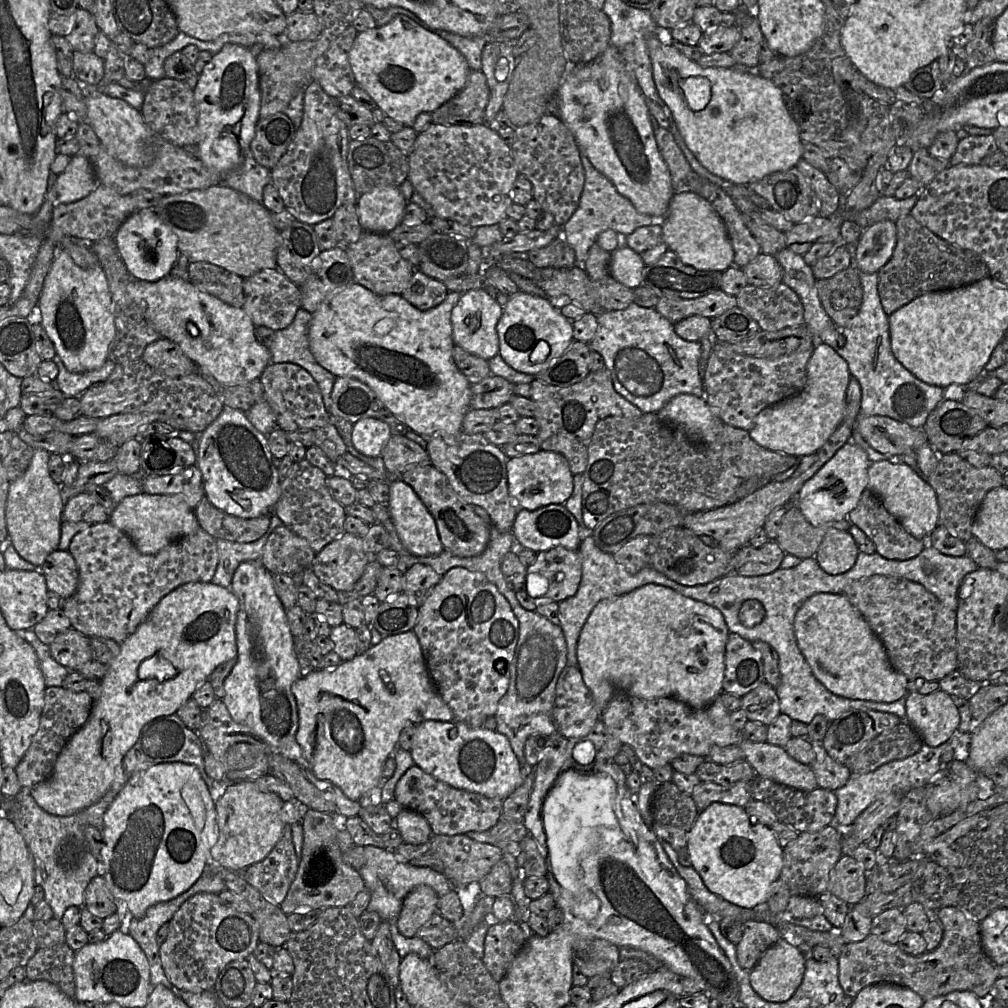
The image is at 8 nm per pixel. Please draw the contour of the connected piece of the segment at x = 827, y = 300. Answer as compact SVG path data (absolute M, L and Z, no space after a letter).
M849 267L831 278L816 280L821 304L837 328L846 327L863 302L859 270Z

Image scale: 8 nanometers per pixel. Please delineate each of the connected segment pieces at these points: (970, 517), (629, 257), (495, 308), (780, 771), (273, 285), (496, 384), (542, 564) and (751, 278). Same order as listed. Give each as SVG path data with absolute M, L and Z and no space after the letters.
M958 453L940 455L938 464L927 478L939 505L939 525L964 542L973 538L972 525L985 495L1003 486L1004 476L991 466L977 468Z
M626 245L611 253L610 275L629 288L641 286L645 266L641 256Z
M473 289L462 293L451 312L451 324L455 345L489 360L499 353L499 337L496 326L504 308L484 289Z
M745 738L738 747L759 776L797 790L811 791L818 787L811 766L796 761L784 748L768 742L754 743Z
M278 268L265 269L243 280L245 302L243 310L254 326L265 326L274 331L288 327L301 307L299 287Z
M490 375L471 385L471 409L498 408L508 403L514 393L514 385L502 376Z
M555 547L537 553L533 564L527 567L527 574L539 575L548 582L545 594L536 597L536 605L561 602L574 596L582 577L581 554L579 551Z
M760 253L741 270L752 286L772 287L782 282L783 269L773 255Z

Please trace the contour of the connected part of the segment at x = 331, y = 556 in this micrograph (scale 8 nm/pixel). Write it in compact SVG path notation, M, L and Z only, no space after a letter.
M346 532L316 554L311 569L326 585L346 592L353 590L371 558L363 538Z

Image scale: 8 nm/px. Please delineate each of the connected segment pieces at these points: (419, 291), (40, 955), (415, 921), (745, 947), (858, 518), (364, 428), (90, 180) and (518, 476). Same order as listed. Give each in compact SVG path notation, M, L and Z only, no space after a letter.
M416 268L401 295L417 309L429 310L442 303L448 292L442 281L431 278Z
M67 943L38 948L25 966L27 980L45 980L75 999L73 961L75 951Z
M419 885L403 900L397 918L397 928L405 937L416 936L420 927L438 912L439 896L433 888Z
M762 920L743 922L743 935L736 945L736 956L741 968L750 971L764 952L782 936L777 927Z
M868 488L863 491L856 507L848 514L851 524L859 527L875 545L876 553L890 560L909 560L918 556L929 544L928 539L918 539L909 534L884 507L881 500Z
M365 418L353 424L352 443L360 453L379 457L392 435L387 423L378 418Z
M79 154L71 157L65 170L57 175L56 200L69 204L88 196L98 185L92 161Z
M540 450L510 458L506 465L508 493L519 509L534 511L550 504L564 504L573 492L573 474L567 459L553 451Z

